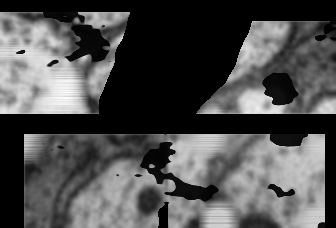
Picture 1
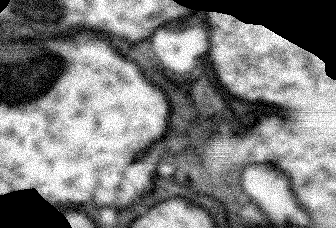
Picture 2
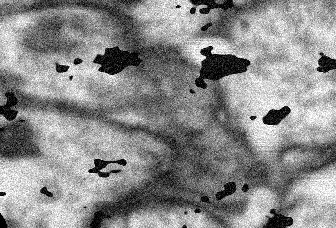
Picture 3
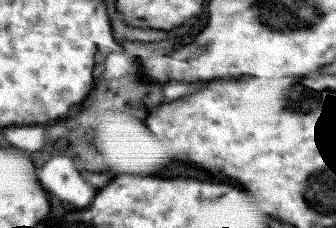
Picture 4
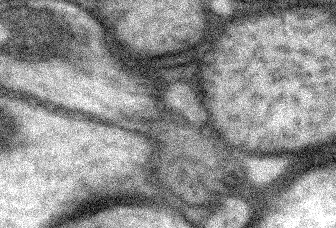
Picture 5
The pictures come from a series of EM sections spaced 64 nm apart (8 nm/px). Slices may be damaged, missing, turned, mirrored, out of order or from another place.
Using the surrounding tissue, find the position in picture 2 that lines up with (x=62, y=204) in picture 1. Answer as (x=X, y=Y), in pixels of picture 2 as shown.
(x=205, y=199)

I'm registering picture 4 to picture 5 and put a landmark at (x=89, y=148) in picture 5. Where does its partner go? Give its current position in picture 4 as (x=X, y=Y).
(x=202, y=122)

